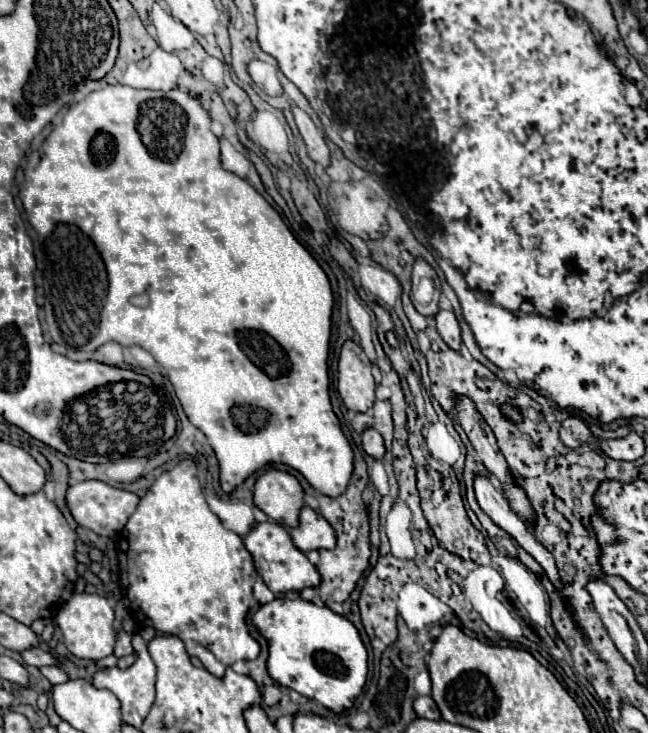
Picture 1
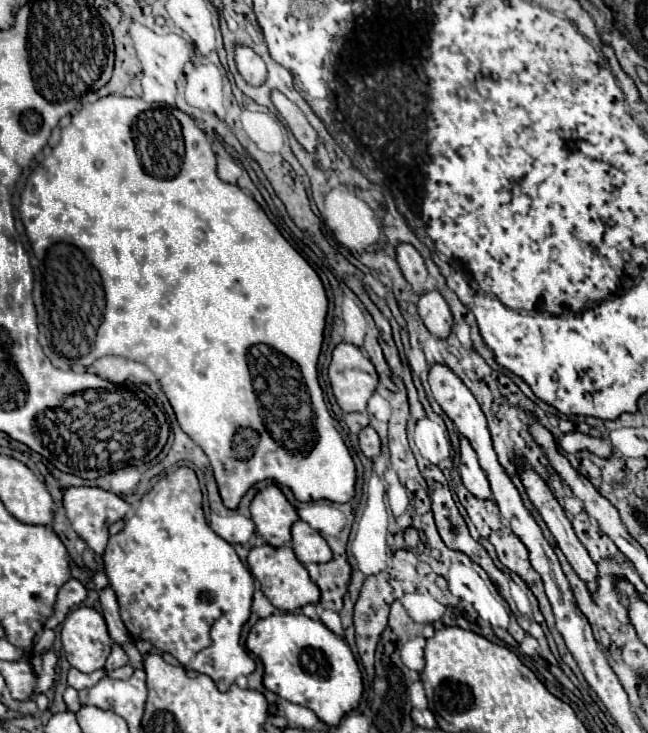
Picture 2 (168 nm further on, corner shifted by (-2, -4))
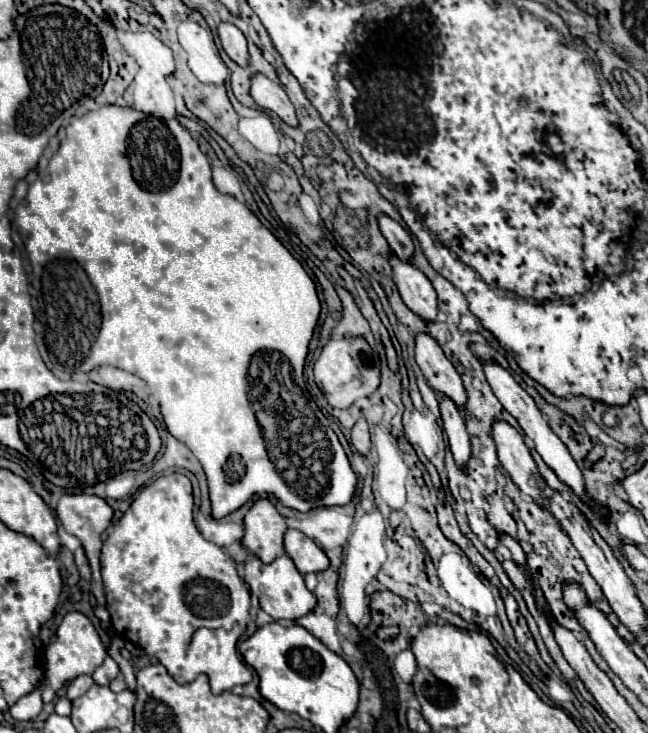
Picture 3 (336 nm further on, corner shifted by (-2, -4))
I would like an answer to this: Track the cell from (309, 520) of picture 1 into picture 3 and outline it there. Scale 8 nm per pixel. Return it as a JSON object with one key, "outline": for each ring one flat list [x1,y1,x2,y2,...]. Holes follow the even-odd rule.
{"outline":[[299,530,285,532,285,554,295,562,301,574,321,572,329,568,329,558,325,552]]}

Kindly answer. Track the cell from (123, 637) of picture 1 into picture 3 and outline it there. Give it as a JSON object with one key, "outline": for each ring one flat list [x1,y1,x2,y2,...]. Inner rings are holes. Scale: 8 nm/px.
{"outline":[[107,656,105,662,93,672,93,680,95,680,99,686,109,686,109,682,111,682,117,674,119,674,117,662,115,662,111,656]]}

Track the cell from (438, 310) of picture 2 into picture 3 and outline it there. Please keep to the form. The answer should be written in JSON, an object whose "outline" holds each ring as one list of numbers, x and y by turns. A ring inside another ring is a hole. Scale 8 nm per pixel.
{"outline":[[395,254,389,256,389,266,393,270,393,282,407,308,419,314,423,320,435,320,439,312,437,294,427,276,413,264,397,258]]}

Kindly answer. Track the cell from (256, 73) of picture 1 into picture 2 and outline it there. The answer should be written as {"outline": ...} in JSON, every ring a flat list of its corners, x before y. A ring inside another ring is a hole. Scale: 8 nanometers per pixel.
{"outline":[[237,46,235,48,235,62,237,62,239,74,245,78,247,84,251,84,251,86,265,84,265,76,267,76,265,62,251,48]]}

